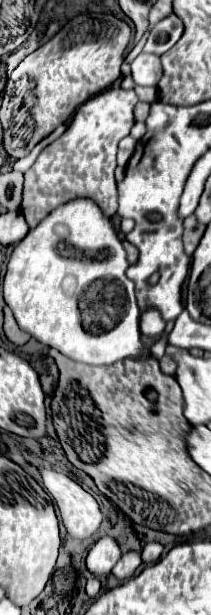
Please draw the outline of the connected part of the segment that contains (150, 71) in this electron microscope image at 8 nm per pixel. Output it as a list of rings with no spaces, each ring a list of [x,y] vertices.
[[[141,52],[133,62],[131,62],[131,78],[139,86],[157,86],[163,69],[159,54],[151,52]]]

